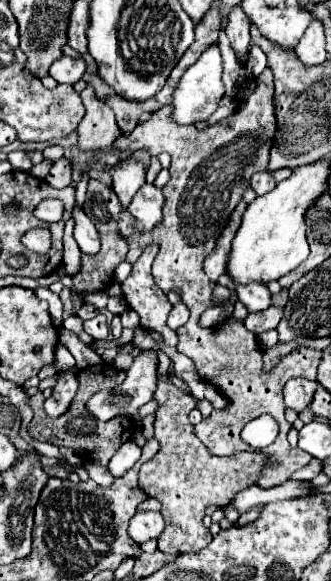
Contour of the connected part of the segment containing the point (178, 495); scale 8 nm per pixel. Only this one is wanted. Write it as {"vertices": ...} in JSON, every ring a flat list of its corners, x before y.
{"vertices":[[159,376,157,378,157,390,155,390,155,400,159,402,159,410,155,412,155,440,159,442,159,452,141,466,139,470,139,488,149,496,149,498,157,498,161,502,161,514,165,518,165,530,159,536,159,550,165,554,185,554,185,552,198,552,205,548,213,536,210,534,203,524,203,516,205,516,205,508,211,504,217,506,227,506,235,494,251,484,257,482,257,476,261,474,265,456,257,454,257,452,239,452,227,458,219,458,213,456,203,444,201,440,195,436,193,426,189,422,189,412,195,408,195,400,193,396,181,392,177,386,173,386,173,382,169,380,169,376]]}

